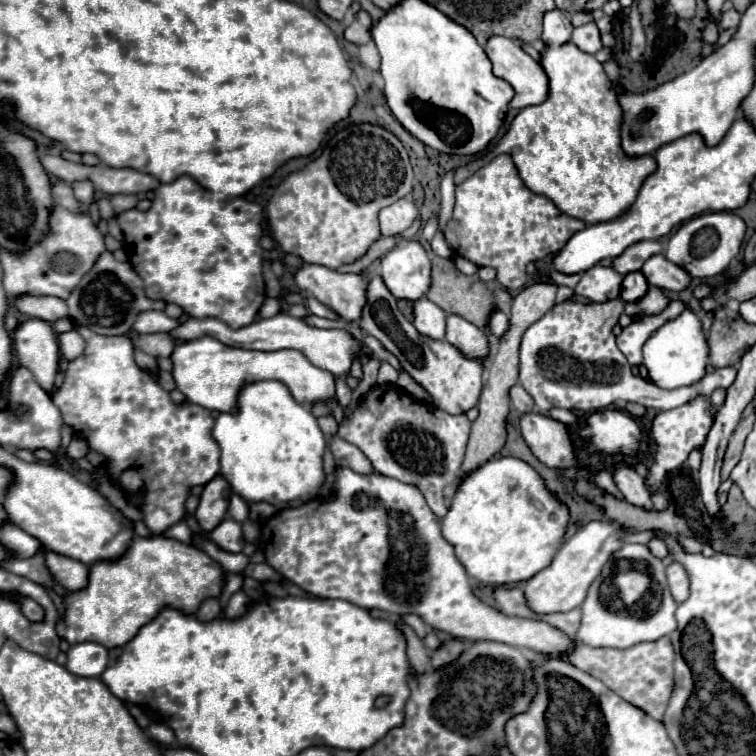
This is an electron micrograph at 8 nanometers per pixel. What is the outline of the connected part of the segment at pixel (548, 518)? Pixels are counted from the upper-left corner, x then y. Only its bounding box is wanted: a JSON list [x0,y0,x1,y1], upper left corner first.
[442,457,568,585]

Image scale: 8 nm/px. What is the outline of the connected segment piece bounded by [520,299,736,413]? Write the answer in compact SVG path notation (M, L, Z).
M620 299L606 301L604 305L566 301L558 303L540 321L528 327L520 345L520 385L532 395L538 411L550 411L552 407L576 409L576 411L600 411L616 401L632 401L652 409L674 409L684 405L696 395L710 397L714 389L728 389L736 379L736 367L722 367L708 373L704 381L666 391L644 377L632 375L632 365L622 357L616 345L612 325L624 313Z

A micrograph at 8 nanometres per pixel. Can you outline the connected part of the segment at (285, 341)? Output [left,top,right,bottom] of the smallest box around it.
[172,313,380,393]

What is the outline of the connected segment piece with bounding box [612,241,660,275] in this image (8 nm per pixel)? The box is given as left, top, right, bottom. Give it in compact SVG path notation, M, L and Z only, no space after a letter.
M638 241L634 245L630 245L622 255L614 257L612 267L620 273L620 275L628 275L632 271L640 271L640 267L644 265L644 261L652 255L660 253L660 243L658 241Z

